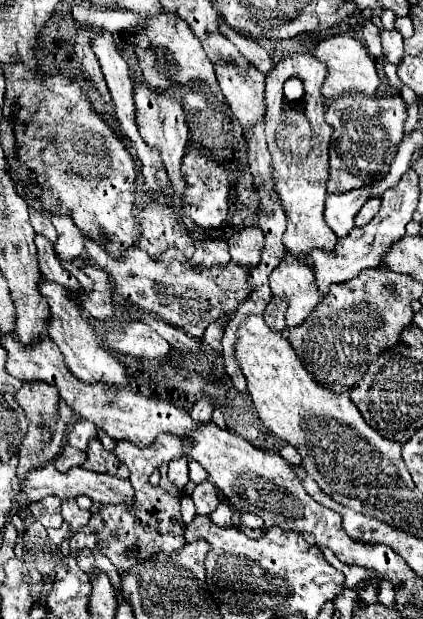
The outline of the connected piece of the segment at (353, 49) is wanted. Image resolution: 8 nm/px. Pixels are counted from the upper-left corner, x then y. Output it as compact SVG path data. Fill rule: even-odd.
M332 35L332 37L326 37L322 39L312 55L316 59L324 59L326 61L326 67L328 67L328 75L326 75L326 81L322 85L322 95L326 99L336 99L340 97L344 91L350 91L350 93L366 93L366 95L374 95L374 91L378 89L378 71L376 71L376 65L374 65L374 59L368 55L368 51L364 49L364 45L350 37L350 35Z

